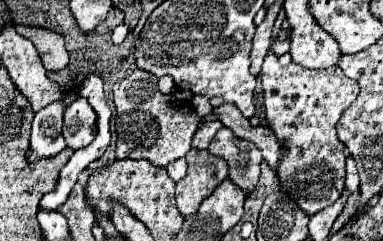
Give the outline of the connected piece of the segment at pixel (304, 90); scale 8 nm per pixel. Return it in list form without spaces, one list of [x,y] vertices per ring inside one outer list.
[[[269,50],[265,56],[265,62],[263,62],[263,70],[261,70],[261,90],[263,90],[263,98],[265,98],[265,106],[267,106],[269,126],[285,148],[285,158],[281,160],[279,172],[277,172],[277,176],[281,180],[281,188],[293,196],[293,200],[301,206],[303,212],[313,216],[315,212],[331,206],[345,188],[347,154],[345,154],[345,146],[337,138],[335,126],[337,126],[337,120],[341,118],[341,114],[345,112],[345,108],[349,108],[351,102],[357,98],[359,84],[355,80],[347,78],[343,74],[343,70],[339,70],[337,66],[327,68],[327,70],[309,70],[299,64],[281,66],[277,62],[277,56]]]

